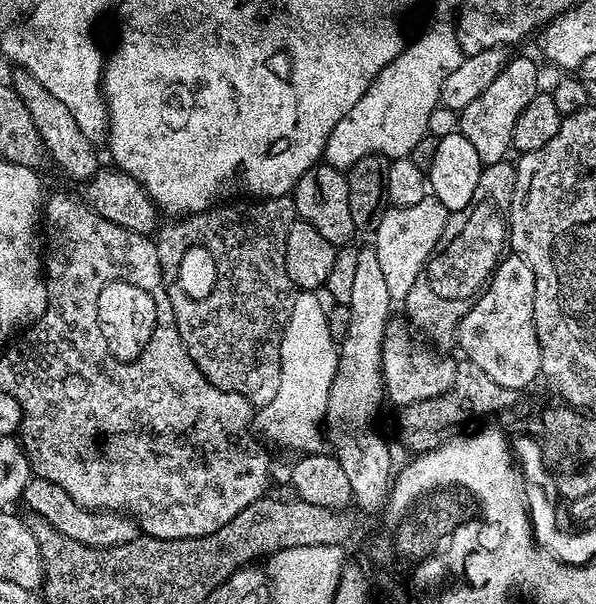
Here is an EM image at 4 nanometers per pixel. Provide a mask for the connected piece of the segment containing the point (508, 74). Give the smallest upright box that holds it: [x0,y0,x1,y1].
[457,56,539,165]

